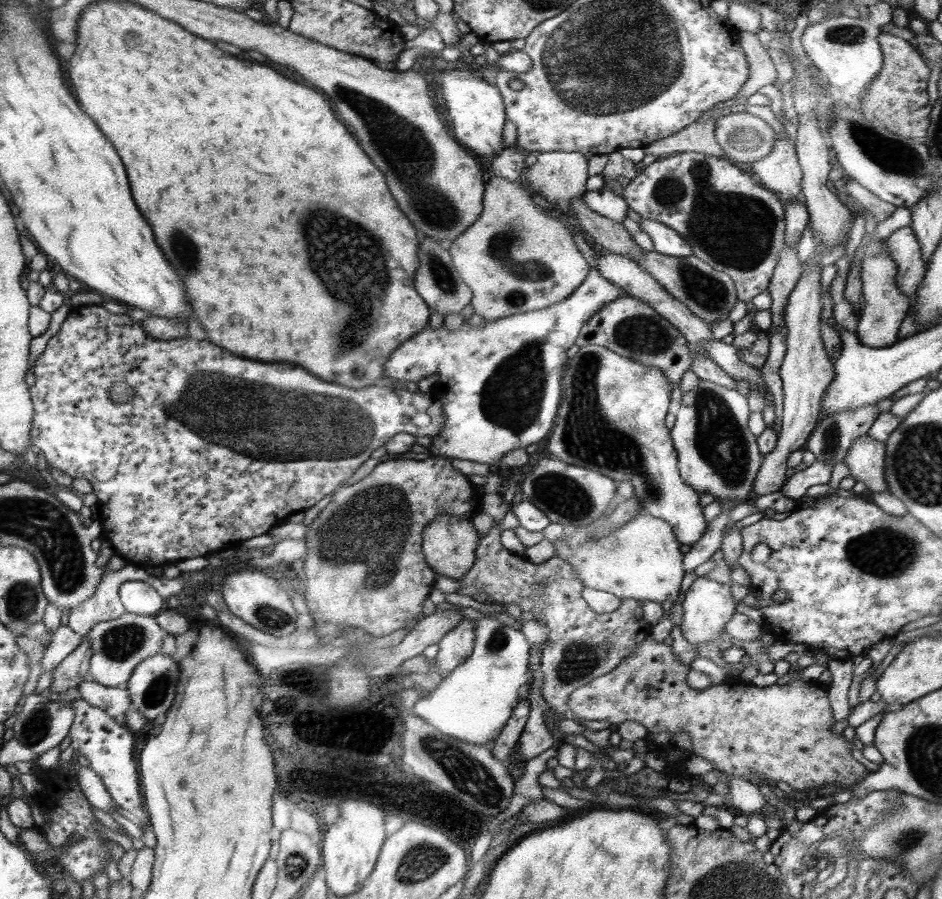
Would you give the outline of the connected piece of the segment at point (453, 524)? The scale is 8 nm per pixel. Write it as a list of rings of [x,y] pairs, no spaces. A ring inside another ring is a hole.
[[[437,514],[434,521],[424,527],[422,533],[422,552],[427,565],[438,574],[448,578],[462,578],[475,563],[476,547],[479,534],[475,530],[470,516],[455,516],[455,514]]]

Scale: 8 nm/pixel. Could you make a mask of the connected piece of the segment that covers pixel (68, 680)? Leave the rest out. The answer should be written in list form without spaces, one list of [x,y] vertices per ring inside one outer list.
[[[83,638],[78,647],[52,670],[53,681],[49,689],[54,696],[66,694],[69,690],[76,692],[77,686],[89,677],[91,653],[90,642]]]

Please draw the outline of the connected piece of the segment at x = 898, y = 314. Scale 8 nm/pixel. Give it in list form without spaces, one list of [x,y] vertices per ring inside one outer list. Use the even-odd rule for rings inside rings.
[[[882,240],[879,253],[863,257],[861,262],[860,280],[862,281],[865,305],[857,323],[857,337],[864,346],[870,348],[887,347],[899,339],[897,337],[899,328],[911,308],[912,302],[905,294],[902,294],[895,283],[898,272],[897,264],[891,257],[886,240]]]

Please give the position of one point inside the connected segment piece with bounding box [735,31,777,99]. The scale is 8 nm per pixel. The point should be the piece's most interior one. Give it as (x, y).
(762, 71)

